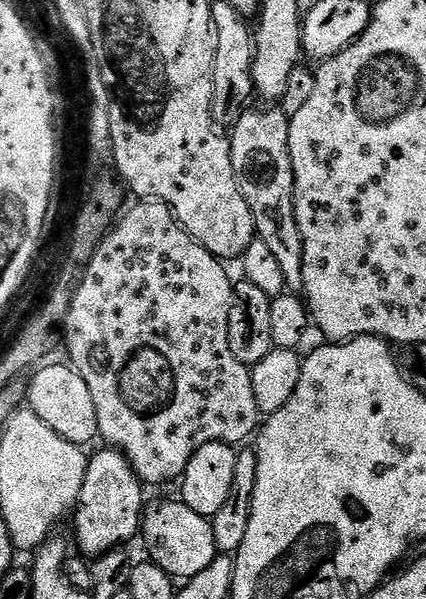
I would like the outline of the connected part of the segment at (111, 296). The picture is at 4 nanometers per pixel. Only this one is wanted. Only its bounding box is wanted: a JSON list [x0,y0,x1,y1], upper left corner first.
[63,199,263,487]

